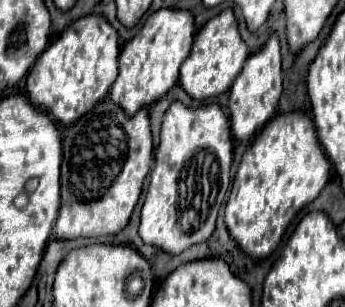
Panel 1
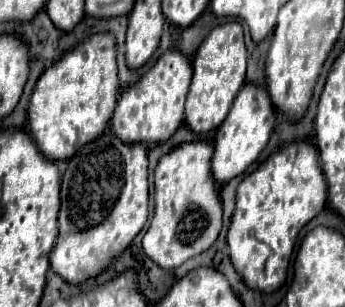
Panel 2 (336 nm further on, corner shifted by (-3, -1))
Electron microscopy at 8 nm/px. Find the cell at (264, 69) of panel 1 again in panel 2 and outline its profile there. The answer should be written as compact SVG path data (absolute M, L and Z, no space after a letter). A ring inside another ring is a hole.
M245 84L239 90L227 118L223 120L223 124L217 130L215 154L213 154L213 160L211 160L213 178L219 184L225 184L231 178L243 174L257 160L259 152L269 142L273 126L275 126L275 108L273 108L273 102L269 98L267 90L259 88L255 84Z

